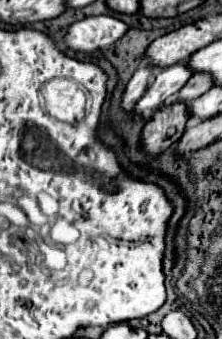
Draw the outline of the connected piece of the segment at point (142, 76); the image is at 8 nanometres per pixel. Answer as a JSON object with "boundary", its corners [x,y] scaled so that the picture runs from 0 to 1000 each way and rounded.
{"boundary":[[[649,186],[649,192],[631,192],[622,204],[658,204],[667,215],[613,215],[613,221],[586,233],[586,245],[577,245],[577,257],[568,257],[568,274],[559,274],[559,286],[550,286],[550,322],[568,322],[568,327],[586,327],[586,322],[622,304],[622,292],[658,274],[667,239],[676,239],[676,227],[685,227],[685,215],[694,215],[694,192],[676,192],[676,186]]]}

